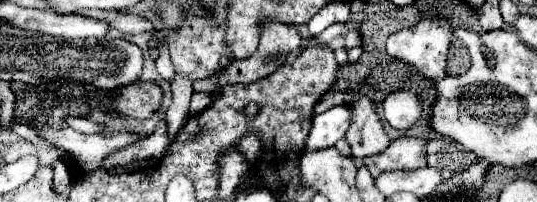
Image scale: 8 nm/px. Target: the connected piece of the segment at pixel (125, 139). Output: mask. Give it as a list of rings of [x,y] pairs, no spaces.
[[[61,128],[59,138],[61,138],[59,148],[67,150],[67,152],[73,152],[77,156],[79,166],[85,172],[101,168],[101,162],[107,154],[139,140],[131,132],[123,132],[123,130],[121,132],[107,132],[105,130],[101,134],[87,136],[87,134],[79,134],[71,128]]]

